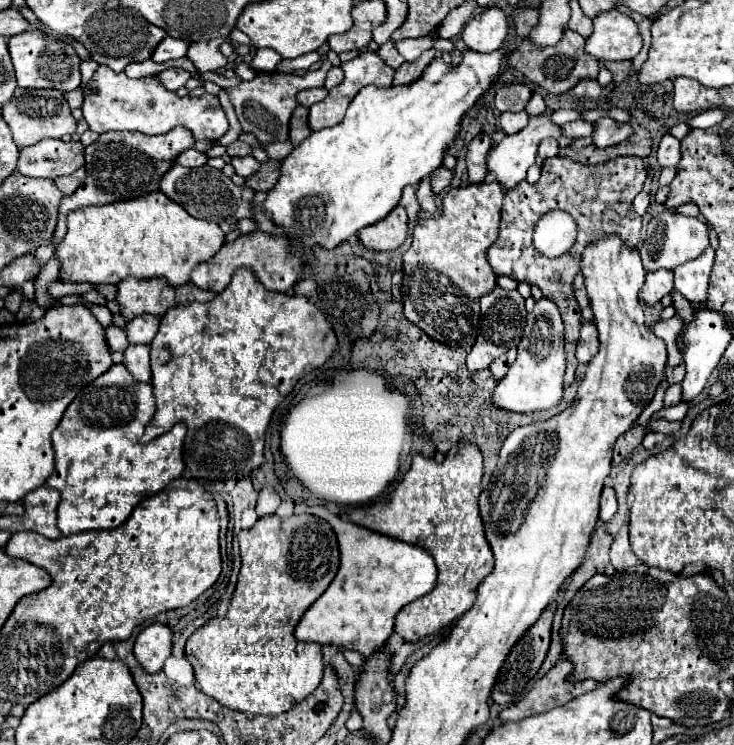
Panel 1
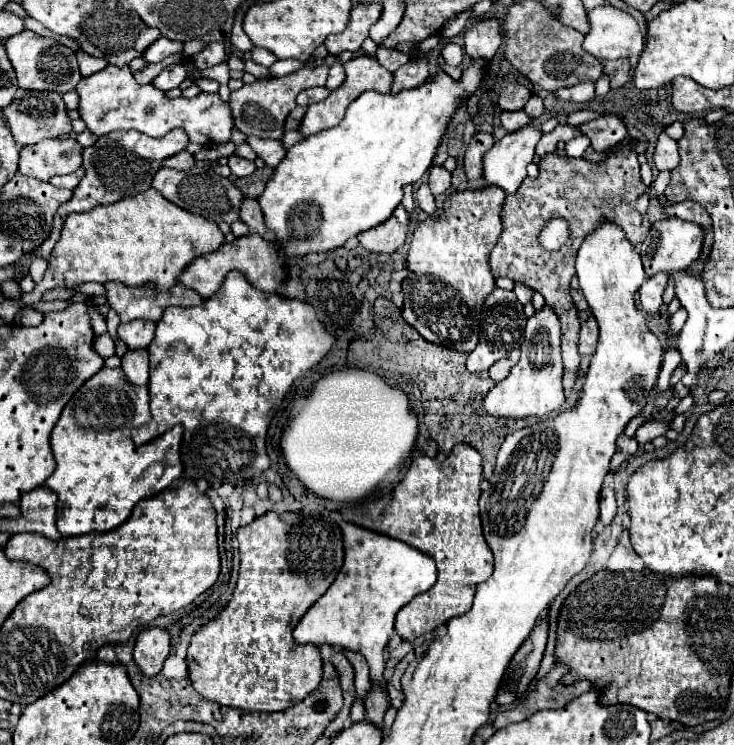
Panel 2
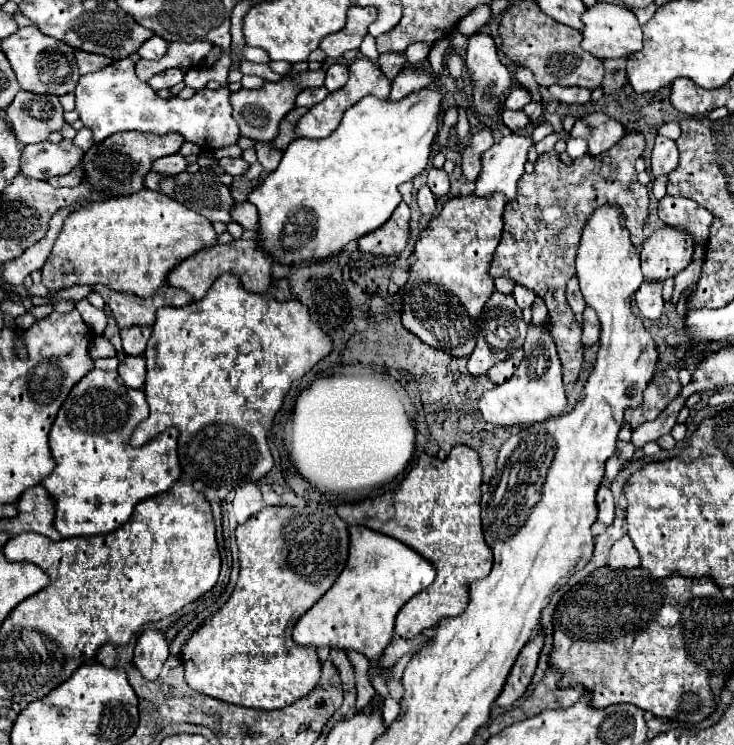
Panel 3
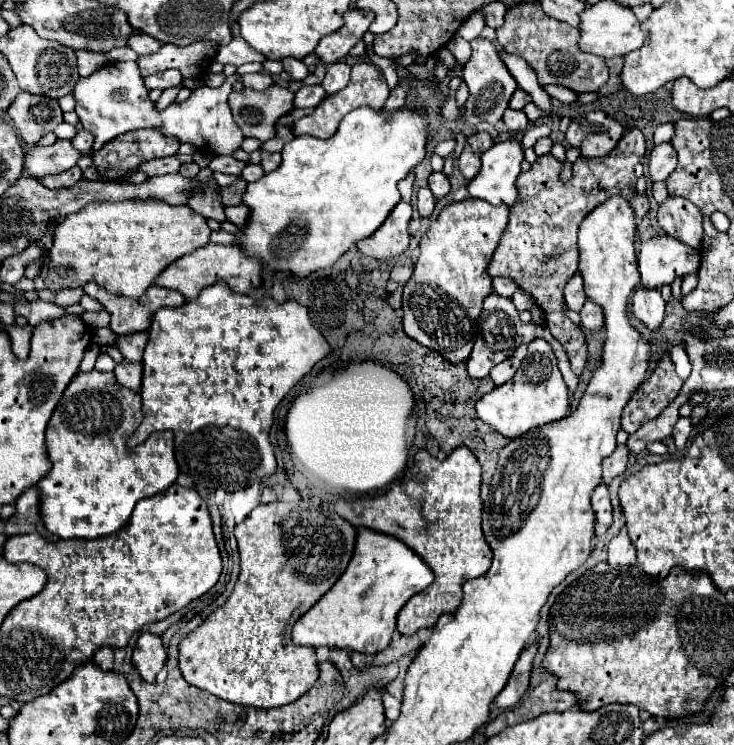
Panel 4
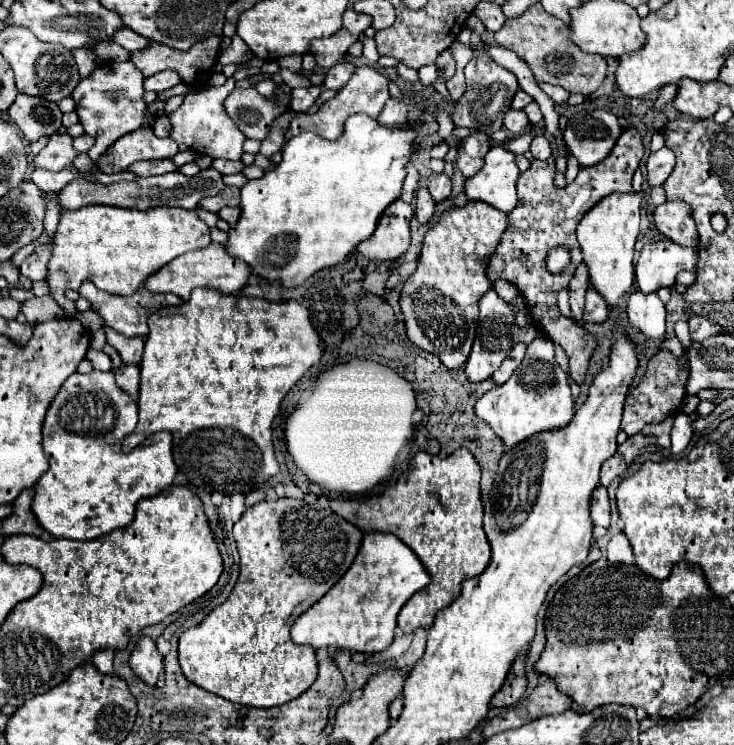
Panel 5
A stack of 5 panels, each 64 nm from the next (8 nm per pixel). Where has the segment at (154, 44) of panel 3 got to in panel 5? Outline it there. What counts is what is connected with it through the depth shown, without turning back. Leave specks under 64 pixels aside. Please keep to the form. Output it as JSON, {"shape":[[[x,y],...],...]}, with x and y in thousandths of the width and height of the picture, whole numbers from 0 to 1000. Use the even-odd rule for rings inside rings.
{"shape":[[[163,38],[163,43],[158,43],[158,48],[155,48],[155,56],[163,59],[163,62],[169,62],[169,64],[177,67],[177,70],[196,67],[196,64],[204,62],[204,54],[199,54],[196,48],[185,46],[185,43],[177,40],[177,38]]]}

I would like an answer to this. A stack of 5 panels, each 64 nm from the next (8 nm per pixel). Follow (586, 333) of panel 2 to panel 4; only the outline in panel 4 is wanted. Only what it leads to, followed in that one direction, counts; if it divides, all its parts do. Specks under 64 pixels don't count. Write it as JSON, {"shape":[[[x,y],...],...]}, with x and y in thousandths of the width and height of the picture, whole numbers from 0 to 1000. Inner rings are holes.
{"shape":[[[796,408],[796,413],[790,416],[790,427],[793,427],[793,438],[801,446],[815,446],[823,438],[823,424],[817,424],[817,413],[812,413],[812,408]]]}

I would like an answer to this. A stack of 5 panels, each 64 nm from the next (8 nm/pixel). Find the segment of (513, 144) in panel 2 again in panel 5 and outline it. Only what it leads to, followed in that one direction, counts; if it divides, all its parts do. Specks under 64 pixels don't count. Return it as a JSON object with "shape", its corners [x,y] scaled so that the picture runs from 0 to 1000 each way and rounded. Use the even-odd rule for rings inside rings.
{"shape":[[[670,196],[659,209],[657,228],[635,242],[632,255],[640,268],[657,268],[684,285],[698,285],[706,274],[703,242],[703,207],[687,196]]]}

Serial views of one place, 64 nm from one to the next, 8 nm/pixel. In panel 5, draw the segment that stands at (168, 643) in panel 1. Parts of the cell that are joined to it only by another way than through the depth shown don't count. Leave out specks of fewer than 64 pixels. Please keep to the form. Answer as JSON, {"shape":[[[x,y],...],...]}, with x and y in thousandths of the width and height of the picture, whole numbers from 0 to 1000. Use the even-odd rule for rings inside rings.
{"shape":[[[193,854],[180,872],[177,897],[191,907],[199,918],[210,921],[215,915],[215,905],[223,899],[221,878],[213,870],[213,862],[204,854]]]}

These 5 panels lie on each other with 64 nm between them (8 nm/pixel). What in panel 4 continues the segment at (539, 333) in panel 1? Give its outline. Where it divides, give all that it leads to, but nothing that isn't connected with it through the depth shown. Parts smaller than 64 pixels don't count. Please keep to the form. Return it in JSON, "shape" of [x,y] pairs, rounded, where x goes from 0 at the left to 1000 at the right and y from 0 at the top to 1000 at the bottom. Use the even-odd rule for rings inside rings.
{"shape":[[[728,454],[719,462],[719,475],[695,513],[676,518],[649,540],[651,558],[695,591],[703,585],[711,585],[725,574],[733,574],[774,558],[777,556],[774,548],[777,548],[777,540],[774,540],[771,513],[760,497],[755,470],[741,454]]]}

